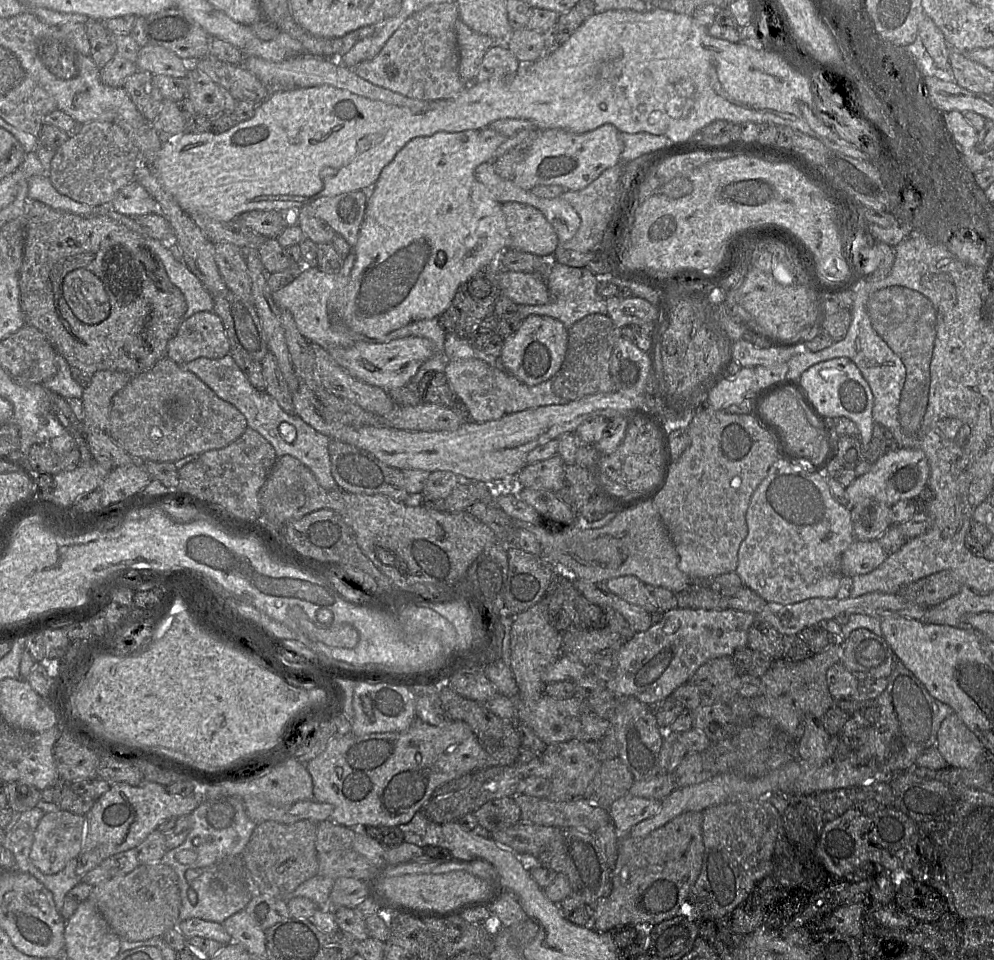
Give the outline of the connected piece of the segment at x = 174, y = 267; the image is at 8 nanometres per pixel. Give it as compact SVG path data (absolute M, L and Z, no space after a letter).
M147 238L146 243L159 256L171 283L184 295L186 300L184 318L189 318L200 311L213 311L213 295L190 271L184 261L177 261L173 258L170 246L163 243L161 240L152 238Z

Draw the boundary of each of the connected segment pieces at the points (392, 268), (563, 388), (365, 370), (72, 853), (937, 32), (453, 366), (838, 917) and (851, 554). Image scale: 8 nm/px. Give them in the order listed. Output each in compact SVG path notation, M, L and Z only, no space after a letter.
M485 127L461 132L437 132L431 136L416 137L405 144L393 160L384 167L374 186L369 186L364 190L366 191L366 210L357 243L352 248L355 254L355 262L349 281L344 287L335 288L327 303L328 313L332 320L337 320L353 332L368 338L379 338L411 322L438 318L450 306L458 287L462 283L481 268L490 263L496 263L498 256L511 248L510 233L501 208L502 204L496 201L490 191L475 177L475 169L482 163L492 161L495 158L496 150L506 139L505 136L491 127Z
M592 313L575 322L568 329L565 359L560 370L552 377L553 392L563 399L572 401L586 395L615 391L609 361L621 336L621 329L608 315Z
M416 336L394 339L381 344L357 342L348 348L334 348L326 351L352 377L378 386L387 393L390 390L408 386L419 367L436 354L428 339Z
M65 810L46 813L39 821L30 850L33 865L46 875L54 875L65 868L67 863L77 858L85 837L85 816Z
M927 15L918 25L918 37L935 66L943 71L950 71L950 45L939 27Z
M477 358L448 361L444 371L453 392L467 406L470 420L478 423L497 420L506 414L511 399L511 382L507 373Z
M865 903L841 906L829 914L828 930L855 937L859 940L864 932Z
M878 540L853 541L841 559L843 576L853 577L876 569L889 555Z

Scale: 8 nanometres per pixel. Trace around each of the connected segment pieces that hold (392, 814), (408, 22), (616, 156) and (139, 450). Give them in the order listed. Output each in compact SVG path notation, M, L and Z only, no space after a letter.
M417 717L407 730L401 732L362 736L350 732L342 737L333 737L324 751L305 765L312 778L313 799L333 805L329 820L353 829L365 829L366 826L398 827L406 824L418 811L423 810L437 788L465 774L488 768L487 754L468 724L452 720L447 724L434 726Z
M456 3L427 6L407 18L372 59L351 68L362 79L401 94L424 101L447 99L466 86L459 75L459 52L455 25L459 18Z
M603 124L582 134L561 128L542 130L532 143L527 157L516 166L512 181L518 187L529 191L539 185L559 185L566 190L582 190L603 171L620 163L624 150L620 133L612 124Z
M165 356L150 370L132 377L113 396L107 433L137 461L175 462L189 455L224 448L247 428L246 418L236 407L219 398L195 374L181 369L179 364Z

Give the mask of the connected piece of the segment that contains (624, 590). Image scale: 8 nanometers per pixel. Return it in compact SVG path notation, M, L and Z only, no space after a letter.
M633 575L621 576L609 579L605 584L611 593L630 604L643 608L649 614L658 611L655 601L648 593L647 585L637 577Z

